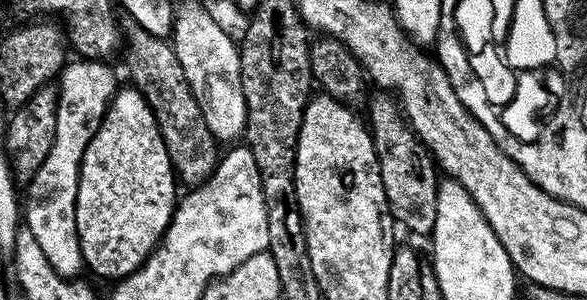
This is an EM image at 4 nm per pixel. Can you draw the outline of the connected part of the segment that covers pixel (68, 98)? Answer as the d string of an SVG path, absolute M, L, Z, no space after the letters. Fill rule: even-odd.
M82 58L76 61L76 64L68 63L57 77L57 134L45 162L41 162L41 170L37 170L26 185L27 196L25 192L25 228L36 238L41 254L48 259L52 270L64 278L78 277L79 271L85 268L75 217L79 167L85 146L89 146L95 136L117 91L110 63Z

